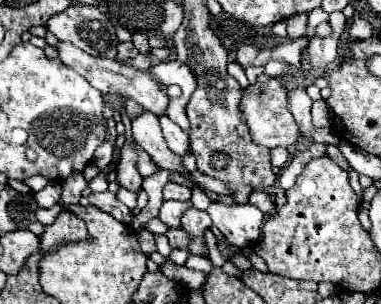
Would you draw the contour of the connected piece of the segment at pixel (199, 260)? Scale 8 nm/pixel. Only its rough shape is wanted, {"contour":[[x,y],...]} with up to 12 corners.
{"contour":[[189,254],[185,265],[208,274],[213,264],[208,258]]}

